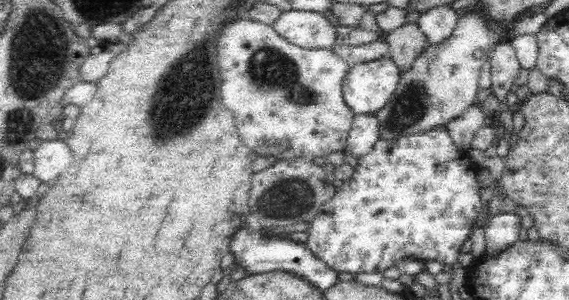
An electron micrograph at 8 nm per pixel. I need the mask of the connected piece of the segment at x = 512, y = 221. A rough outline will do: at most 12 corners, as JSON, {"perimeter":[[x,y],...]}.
{"perimeter":[[494,216],[484,234],[486,250],[478,258],[502,256],[520,240],[522,218]]}

